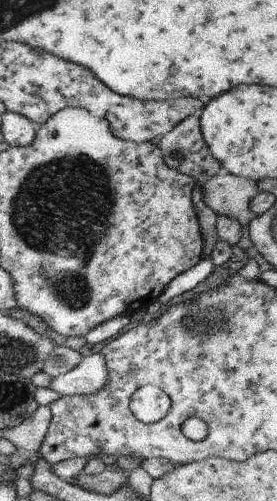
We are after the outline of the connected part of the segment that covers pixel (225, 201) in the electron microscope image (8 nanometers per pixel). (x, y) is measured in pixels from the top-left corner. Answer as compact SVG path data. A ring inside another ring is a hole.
M224 170L200 184L202 200L214 210L214 214L230 216L240 224L248 224L256 218L248 208L256 192L258 188L252 180L238 178Z

